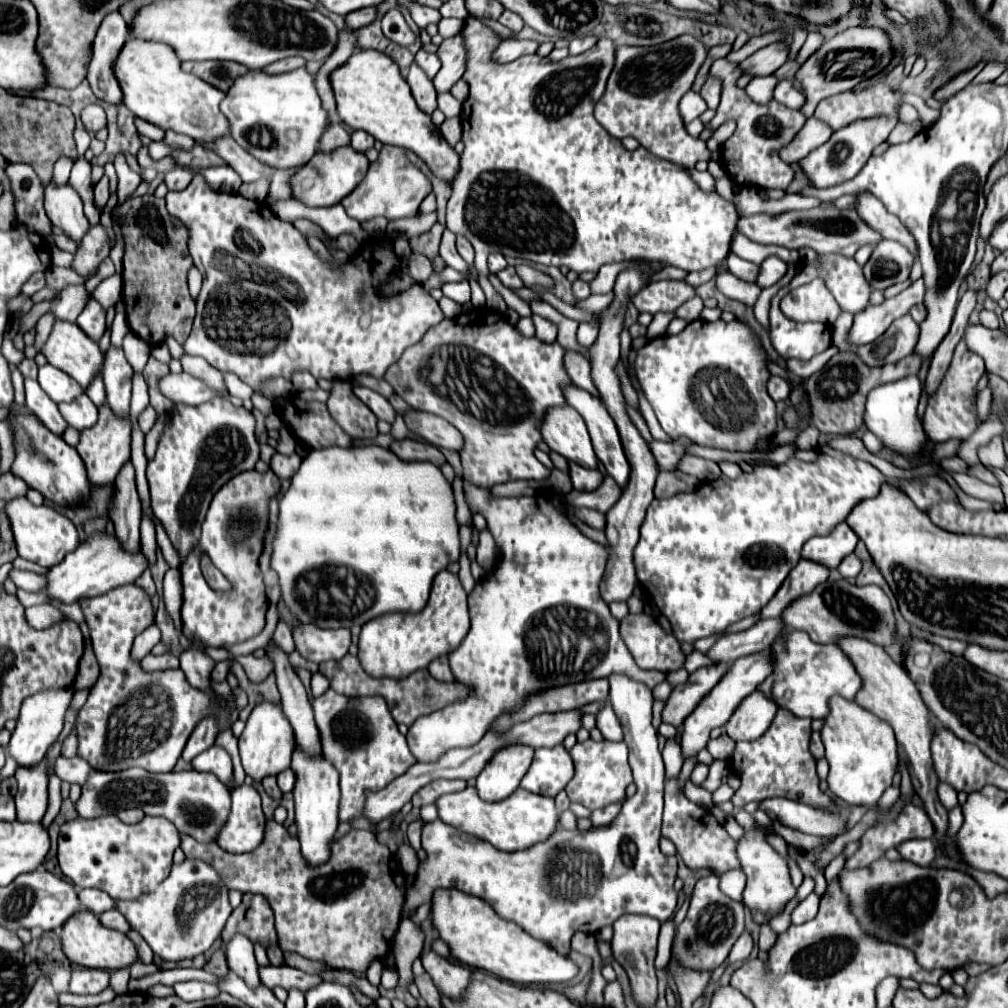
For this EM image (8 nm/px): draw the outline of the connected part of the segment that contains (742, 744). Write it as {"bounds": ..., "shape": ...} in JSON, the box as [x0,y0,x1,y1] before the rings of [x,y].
{"bounds":[731,709,835,807],"shape":[[[779,709],[775,723],[755,741],[739,741],[731,757],[731,769],[741,779],[741,787],[735,791],[733,807],[745,807],[749,801],[765,801],[771,797],[785,797],[799,803],[811,803],[811,807],[835,807],[829,797],[819,789],[819,777],[815,769],[815,757],[809,751],[811,719],[795,717],[787,709]]]}

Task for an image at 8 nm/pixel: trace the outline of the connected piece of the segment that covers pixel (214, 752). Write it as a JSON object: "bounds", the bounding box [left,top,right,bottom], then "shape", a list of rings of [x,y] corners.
{"bounds":[191,745,233,783],"shape":[[[213,745],[207,751],[203,751],[201,755],[197,755],[191,761],[195,771],[207,771],[213,773],[221,783],[229,783],[233,777],[233,765],[231,765],[231,755],[221,747],[221,745]]]}

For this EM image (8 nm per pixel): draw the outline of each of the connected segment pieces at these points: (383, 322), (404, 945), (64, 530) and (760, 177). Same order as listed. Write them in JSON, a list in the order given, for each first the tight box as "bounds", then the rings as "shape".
[{"bounds":[165,175,445,389],"shape":[[[195,175],[193,181],[187,185],[187,189],[183,189],[183,191],[169,191],[165,199],[167,199],[167,211],[187,225],[187,229],[189,229],[189,253],[191,253],[191,257],[195,261],[195,267],[203,273],[203,287],[201,287],[201,293],[197,297],[197,315],[195,315],[195,321],[193,321],[193,329],[191,329],[189,337],[183,343],[183,349],[185,349],[185,353],[203,357],[209,365],[213,365],[213,367],[217,367],[221,371],[235,373],[241,381],[245,381],[253,389],[257,389],[261,385],[261,381],[265,381],[269,377],[279,377],[281,375],[281,377],[289,379],[291,373],[297,371],[297,369],[309,371],[315,379],[323,377],[323,379],[343,379],[345,381],[345,379],[351,379],[353,375],[359,375],[359,373],[383,379],[385,373],[387,373],[387,369],[401,357],[401,353],[407,347],[415,345],[431,327],[439,325],[445,319],[445,315],[439,309],[437,301],[431,299],[431,295],[425,293],[419,283],[413,285],[409,291],[403,291],[403,293],[393,295],[393,297],[381,297],[379,295],[381,283],[393,271],[399,269],[399,259],[395,257],[395,253],[391,251],[391,247],[387,247],[387,251],[383,251],[383,247],[375,247],[375,243],[369,241],[359,251],[359,255],[355,255],[351,259],[351,263],[347,263],[341,269],[331,269],[327,263],[323,263],[321,259],[315,257],[315,253],[309,249],[305,237],[289,221],[283,221],[277,215],[273,215],[273,211],[265,203],[249,201],[249,199],[237,195],[237,193],[213,191],[201,175]]]},{"bounds":[393,917,425,991],"shape":[[[409,917],[403,919],[401,927],[399,927],[399,933],[393,939],[393,957],[395,957],[397,971],[399,971],[397,987],[401,987],[403,991],[407,991],[409,985],[413,983],[411,963],[413,963],[413,959],[417,959],[421,955],[423,945],[425,945],[423,927],[413,923]]]},{"bounds":[5,497,81,569],"shape":[[[27,497],[25,499],[11,499],[5,507],[5,513],[11,519],[11,527],[13,527],[19,557],[23,557],[27,561],[33,561],[41,567],[49,569],[49,567],[61,563],[67,553],[75,551],[75,547],[81,545],[81,539],[79,539],[79,533],[77,533],[75,525],[65,515],[61,515],[59,511],[55,511],[49,505],[35,507],[27,501]]]},{"bounds":[705,59,805,189],"shape":[[[717,59],[711,66],[710,73],[721,79],[723,93],[716,110],[715,117],[705,125],[716,130],[725,121],[735,119],[737,129],[735,133],[721,145],[719,163],[727,171],[729,179],[739,187],[767,187],[767,189],[787,189],[789,183],[795,179],[795,171],[789,163],[779,157],[779,151],[787,147],[795,135],[805,125],[805,115],[797,109],[789,109],[783,103],[771,99],[765,105],[751,101],[743,89],[737,89],[736,81],[743,75],[738,63]]]}]

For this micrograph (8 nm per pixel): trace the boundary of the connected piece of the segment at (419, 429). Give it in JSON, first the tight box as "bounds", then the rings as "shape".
{"bounds":[405,409,463,451],"shape":[[[411,409],[405,415],[405,423],[407,423],[409,431],[413,431],[423,441],[427,441],[435,447],[451,449],[451,451],[463,449],[463,435],[451,423],[447,423],[443,417],[427,415],[423,411]]]}

